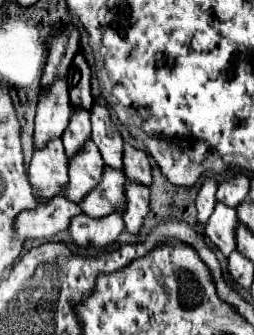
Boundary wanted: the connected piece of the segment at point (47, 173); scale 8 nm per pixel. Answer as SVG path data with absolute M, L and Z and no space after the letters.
M60 138L48 140L46 146L42 148L34 148L28 176L40 200L46 200L62 192L62 186L66 184L66 176L68 176L66 164L68 164L68 156L64 152Z

